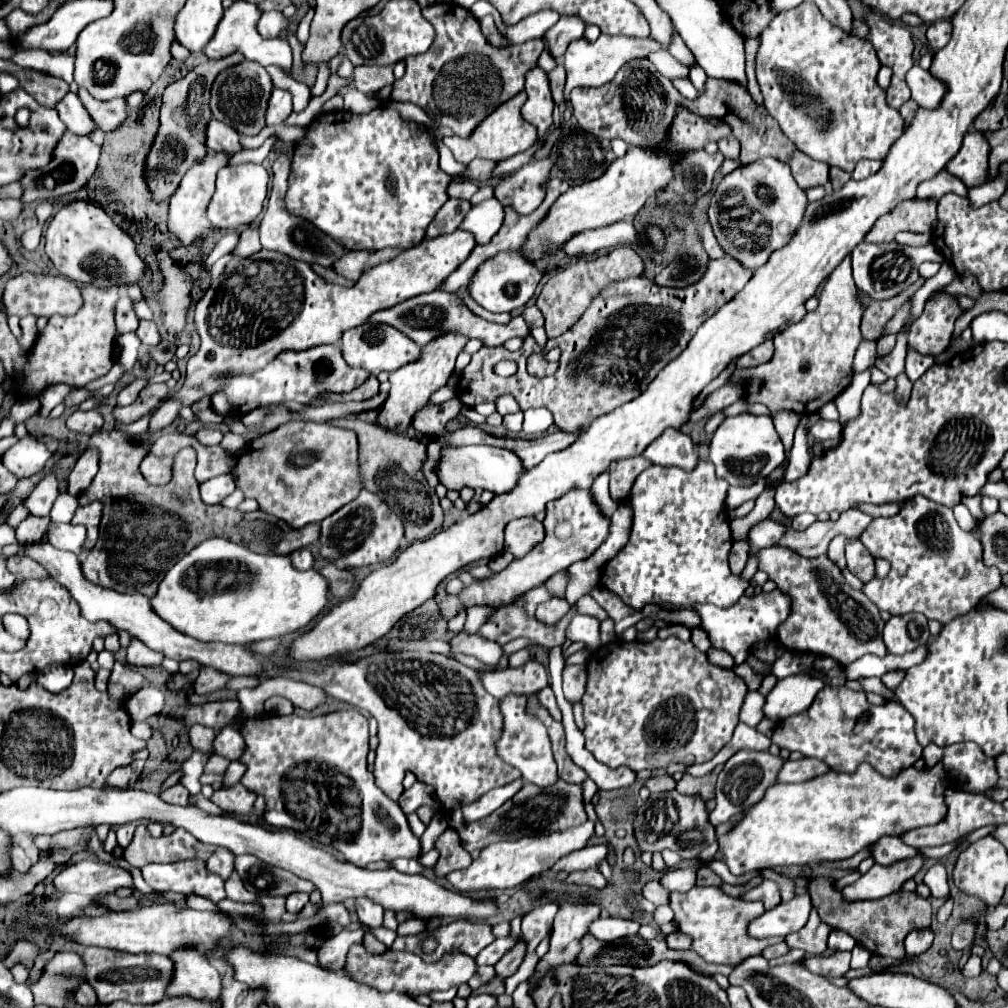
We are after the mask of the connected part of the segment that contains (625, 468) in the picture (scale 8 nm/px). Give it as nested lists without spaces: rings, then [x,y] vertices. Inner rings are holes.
[[[641,455],[631,457],[631,459],[619,459],[619,461],[611,463],[611,467],[609,467],[609,471],[611,471],[611,485],[609,485],[611,499],[615,503],[621,503],[623,499],[627,499],[633,481],[647,467],[649,467],[649,463]]]

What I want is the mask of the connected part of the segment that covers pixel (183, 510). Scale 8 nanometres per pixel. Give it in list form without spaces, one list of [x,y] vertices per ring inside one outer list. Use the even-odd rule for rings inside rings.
[[[114,428],[113,431],[99,431],[91,435],[85,449],[99,451],[99,471],[91,485],[79,493],[79,505],[101,501],[103,517],[97,545],[85,553],[81,567],[83,575],[101,587],[119,593],[135,591],[151,597],[155,595],[163,575],[177,563],[177,559],[187,555],[203,539],[211,537],[231,539],[249,551],[269,555],[289,555],[295,549],[313,545],[319,537],[319,525],[295,531],[281,519],[263,515],[261,511],[237,513],[223,511],[219,505],[207,507],[199,499],[199,483],[195,477],[193,483],[167,483],[165,487],[149,485],[139,473],[139,463],[151,449],[149,439],[131,439],[129,433]]]

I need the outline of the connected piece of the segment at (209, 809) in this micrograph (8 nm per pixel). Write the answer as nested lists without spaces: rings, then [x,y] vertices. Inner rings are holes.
[[[199,795],[199,797],[197,797],[197,803],[199,803],[197,807],[199,807],[201,811],[205,811],[205,813],[211,813],[211,815],[231,815],[231,813],[225,813],[223,809],[215,807],[215,805],[213,805],[209,799],[205,799],[203,795]]]

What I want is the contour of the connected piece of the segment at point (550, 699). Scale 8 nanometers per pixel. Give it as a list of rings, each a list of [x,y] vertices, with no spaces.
[[[551,687],[541,689],[541,691],[537,693],[537,701],[539,701],[541,707],[545,707],[545,709],[551,713],[551,717],[553,717],[555,721],[561,721],[561,715],[559,715],[559,709],[557,709],[557,703],[555,703],[555,695],[553,695]]]

